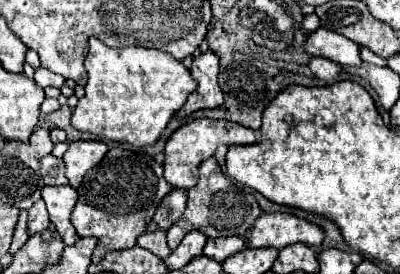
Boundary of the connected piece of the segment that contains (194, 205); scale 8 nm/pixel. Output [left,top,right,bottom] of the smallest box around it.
[168,158,262,250]

